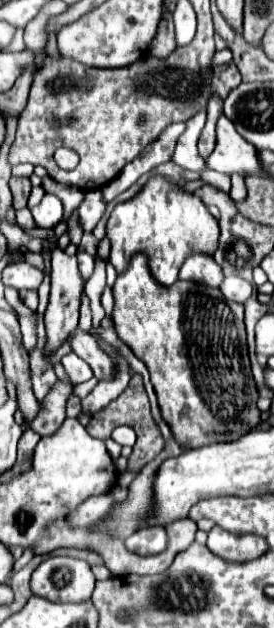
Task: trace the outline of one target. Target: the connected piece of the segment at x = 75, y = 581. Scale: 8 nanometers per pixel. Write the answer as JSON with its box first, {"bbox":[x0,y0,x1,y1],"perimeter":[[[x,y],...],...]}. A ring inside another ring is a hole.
{"bbox":[31,556,95,602],"perimeter":[[[55,556],[37,566],[31,576],[33,594],[51,602],[87,602],[95,588],[95,576],[85,560]]]}

